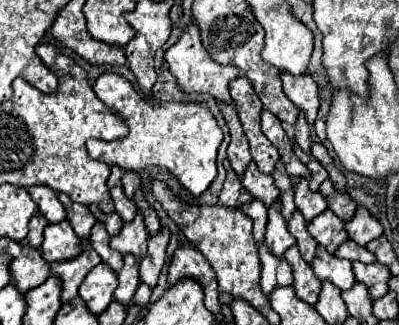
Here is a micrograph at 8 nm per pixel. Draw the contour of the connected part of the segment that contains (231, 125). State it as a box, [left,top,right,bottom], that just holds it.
[220,103,252,177]

